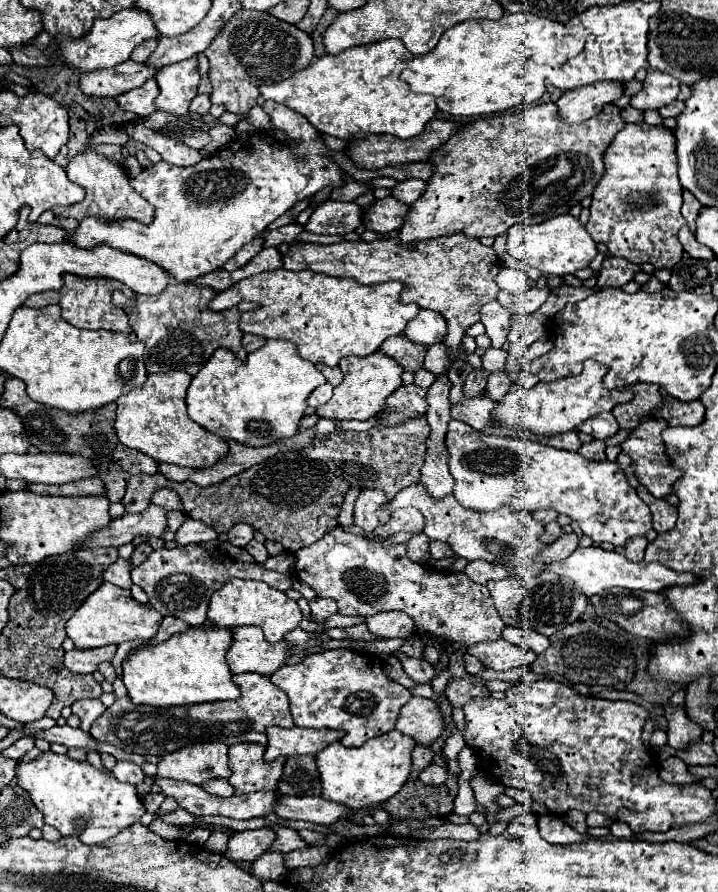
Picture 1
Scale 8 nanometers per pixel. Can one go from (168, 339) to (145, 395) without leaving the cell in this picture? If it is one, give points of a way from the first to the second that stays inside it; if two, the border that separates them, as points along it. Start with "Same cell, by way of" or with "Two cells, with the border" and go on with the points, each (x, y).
Two cells, with the border (149, 374), (166, 373), (174, 369), (184, 370), (184, 372), (188, 372), (188, 374), (190, 374), (190, 376), (193, 377)

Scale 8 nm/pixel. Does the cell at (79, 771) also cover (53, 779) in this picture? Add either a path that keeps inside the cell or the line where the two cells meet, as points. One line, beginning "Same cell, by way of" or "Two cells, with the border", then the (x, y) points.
Same cell, by way of (73, 769)

